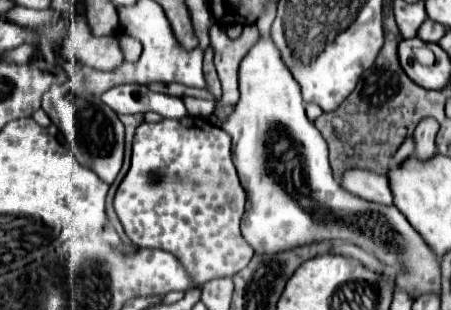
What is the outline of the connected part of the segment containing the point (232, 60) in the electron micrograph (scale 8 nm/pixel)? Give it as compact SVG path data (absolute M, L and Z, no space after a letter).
M213 25L209 29L209 39L215 53L215 67L222 86L222 97L216 106L235 106L239 100L239 87L237 87L239 63L243 61L247 49L251 49L253 43L257 43L259 39L257 27L247 25L239 39L229 39L223 27Z

